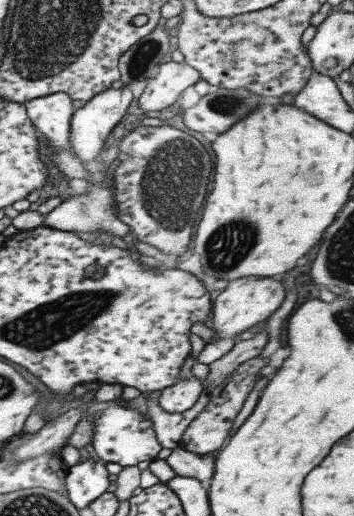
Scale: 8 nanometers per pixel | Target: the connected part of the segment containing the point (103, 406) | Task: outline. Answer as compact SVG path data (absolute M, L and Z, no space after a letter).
M123 398L107 403L93 403L85 411L85 415L95 416L95 435L93 443L95 453L103 462L119 463L123 467L136 465L141 461L151 461L157 459L157 454L162 447L153 429L153 421L139 411L131 409L125 405Z

